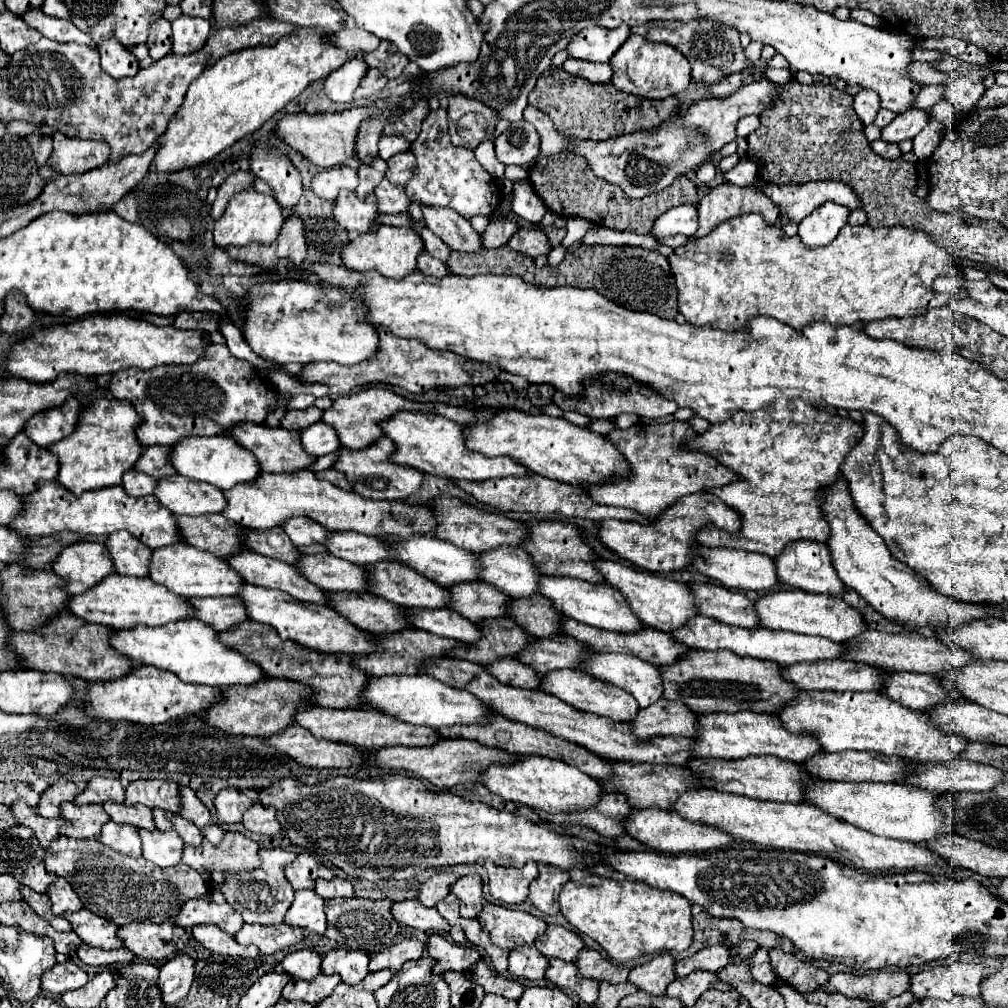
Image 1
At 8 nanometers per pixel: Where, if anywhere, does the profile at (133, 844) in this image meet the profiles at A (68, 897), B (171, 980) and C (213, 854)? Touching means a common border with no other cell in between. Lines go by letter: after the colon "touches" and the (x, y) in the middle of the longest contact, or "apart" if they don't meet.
A: apart
B: apart
C: apart

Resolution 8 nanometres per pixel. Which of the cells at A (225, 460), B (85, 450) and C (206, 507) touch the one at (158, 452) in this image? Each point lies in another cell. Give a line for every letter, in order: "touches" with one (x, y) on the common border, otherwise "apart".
A: touches (171, 461)
B: touches (139, 458)
C: touches (167, 476)

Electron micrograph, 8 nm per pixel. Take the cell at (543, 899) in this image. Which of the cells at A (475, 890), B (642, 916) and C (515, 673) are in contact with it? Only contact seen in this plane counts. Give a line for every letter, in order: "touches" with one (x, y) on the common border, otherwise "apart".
A: apart
B: touches (559, 894)
C: apart

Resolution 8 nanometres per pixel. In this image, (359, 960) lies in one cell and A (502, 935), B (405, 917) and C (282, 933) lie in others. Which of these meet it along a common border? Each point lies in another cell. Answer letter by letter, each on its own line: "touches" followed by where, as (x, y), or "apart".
A: apart
B: apart
C: apart

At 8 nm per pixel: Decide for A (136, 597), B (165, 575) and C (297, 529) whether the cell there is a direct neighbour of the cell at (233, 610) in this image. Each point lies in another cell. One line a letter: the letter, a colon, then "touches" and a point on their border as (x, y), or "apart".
A: touches (193, 607)
B: touches (213, 596)
C: apart

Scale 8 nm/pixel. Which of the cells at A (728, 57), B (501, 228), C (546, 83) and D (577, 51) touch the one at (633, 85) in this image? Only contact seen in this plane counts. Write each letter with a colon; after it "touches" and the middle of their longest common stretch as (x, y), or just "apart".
A: touches (669, 45)
B: apart
C: touches (640, 96)
D: touches (619, 47)

